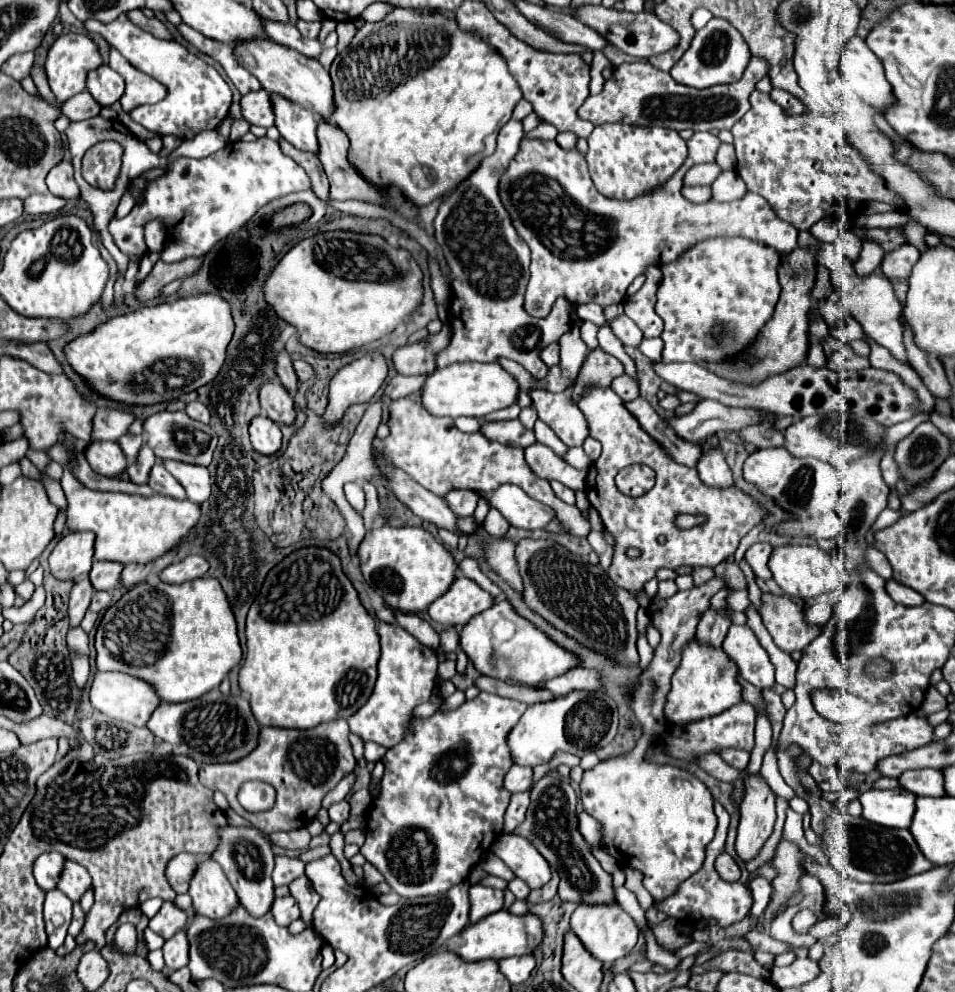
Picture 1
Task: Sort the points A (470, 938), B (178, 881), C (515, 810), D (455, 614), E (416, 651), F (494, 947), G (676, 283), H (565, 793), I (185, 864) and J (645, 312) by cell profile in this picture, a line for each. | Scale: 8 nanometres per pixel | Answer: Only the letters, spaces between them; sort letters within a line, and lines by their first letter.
A F
B I
C
D
E
G
H
J

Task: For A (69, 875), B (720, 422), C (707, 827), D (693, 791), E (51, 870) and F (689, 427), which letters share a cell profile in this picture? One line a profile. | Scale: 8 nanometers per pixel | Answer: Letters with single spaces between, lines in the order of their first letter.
A
B F
C D
E

